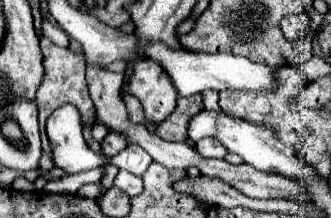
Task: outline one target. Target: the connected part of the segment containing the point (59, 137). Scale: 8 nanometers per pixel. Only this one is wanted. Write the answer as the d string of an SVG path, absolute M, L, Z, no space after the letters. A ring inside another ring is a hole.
M67 103L47 119L47 137L53 149L53 161L65 173L79 173L93 167L111 165L109 157L91 151L83 139L83 121L79 109Z

